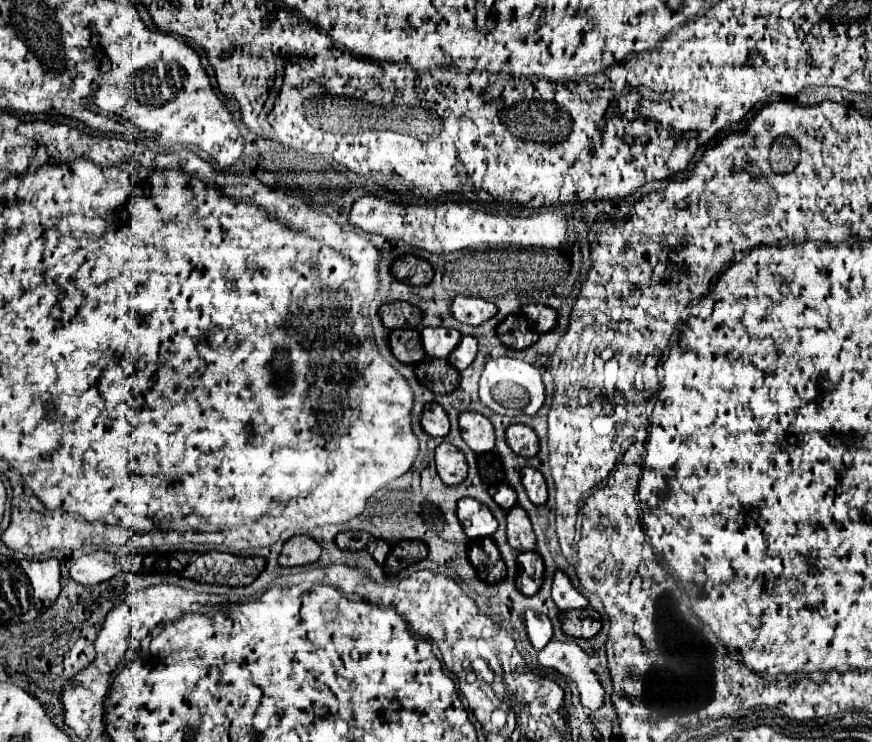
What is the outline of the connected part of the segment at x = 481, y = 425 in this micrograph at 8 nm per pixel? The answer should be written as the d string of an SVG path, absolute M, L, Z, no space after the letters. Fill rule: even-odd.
M461 412L459 414L459 428L463 442L473 452L489 452L495 446L495 432L489 418L479 412Z

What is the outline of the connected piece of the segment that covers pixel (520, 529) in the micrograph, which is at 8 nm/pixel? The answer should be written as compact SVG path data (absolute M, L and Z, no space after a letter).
M521 506L507 510L507 542L515 550L535 550L535 534L531 522Z

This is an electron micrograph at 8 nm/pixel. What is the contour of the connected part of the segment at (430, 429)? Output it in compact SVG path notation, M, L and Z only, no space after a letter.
M437 402L425 404L423 414L421 414L421 428L435 438L443 438L449 432L447 412Z

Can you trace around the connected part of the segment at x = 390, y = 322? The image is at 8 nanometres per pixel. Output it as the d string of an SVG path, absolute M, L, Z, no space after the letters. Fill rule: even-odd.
M389 302L379 308L379 318L381 318L383 326L389 330L409 326L411 314L415 314L419 318L421 312L417 306L411 306L409 302Z

